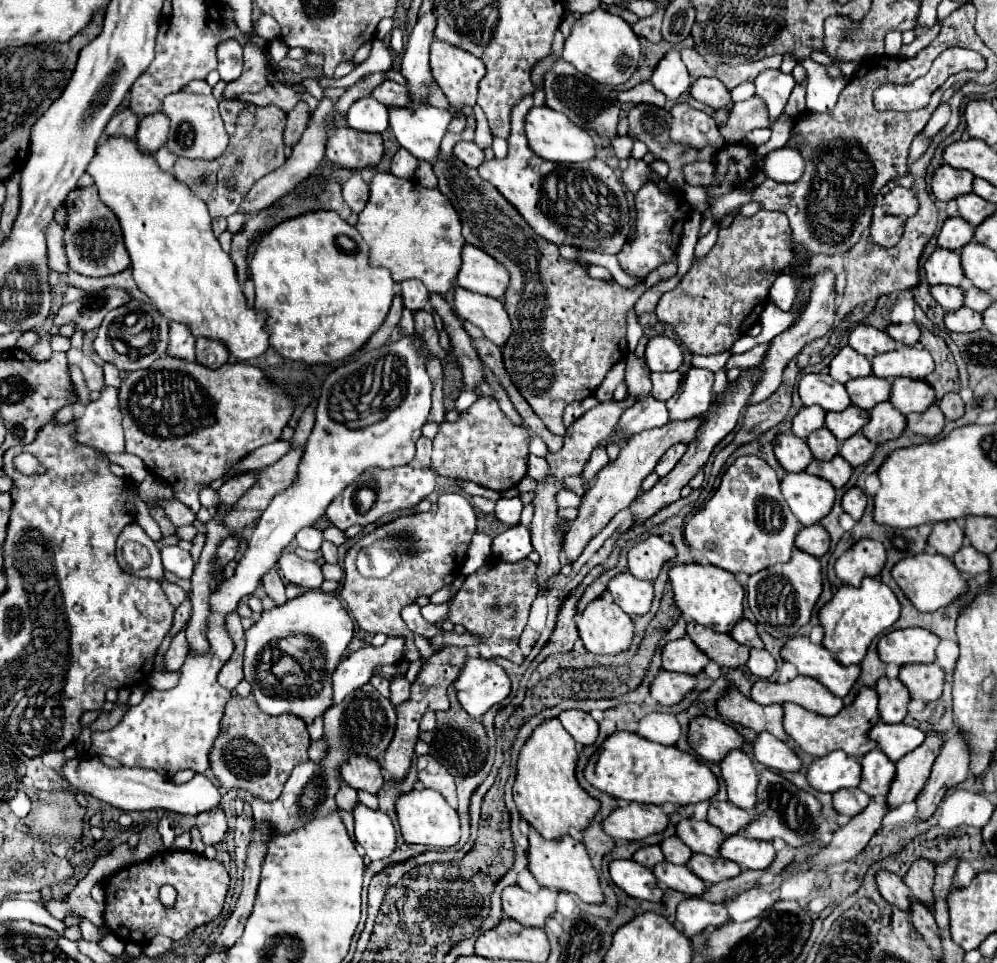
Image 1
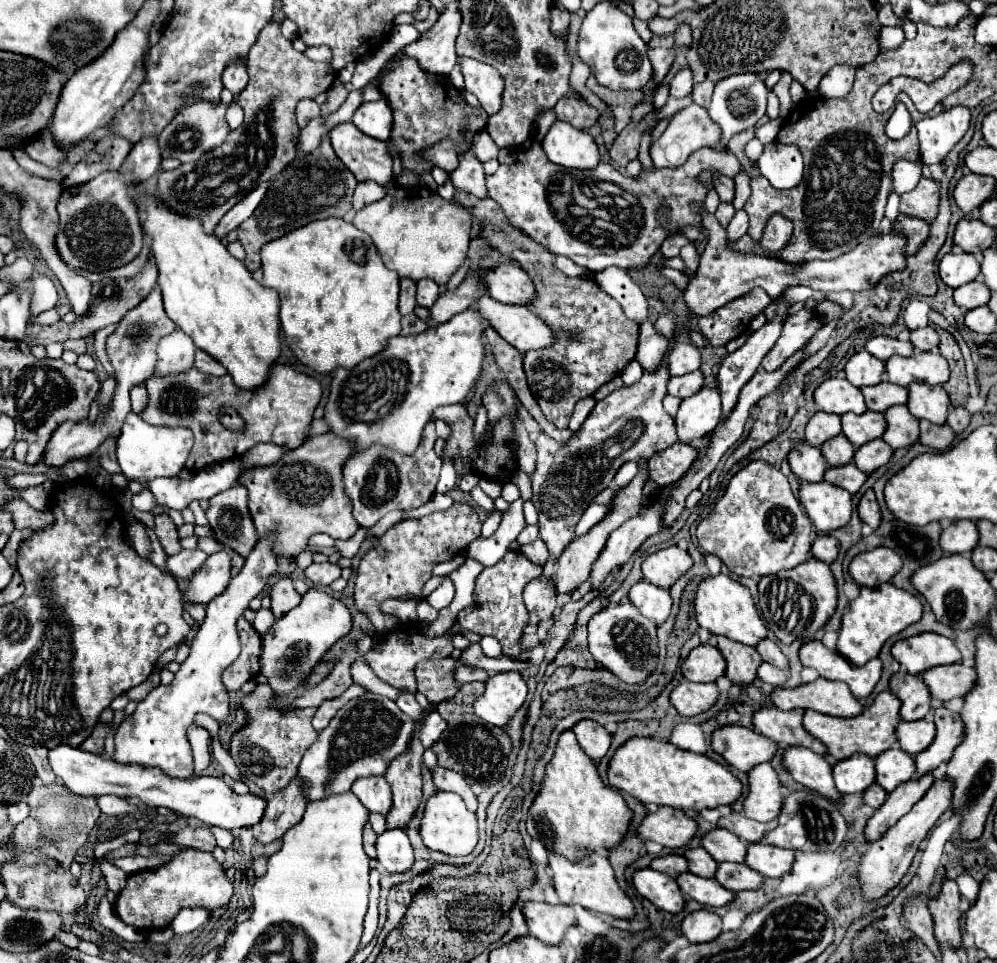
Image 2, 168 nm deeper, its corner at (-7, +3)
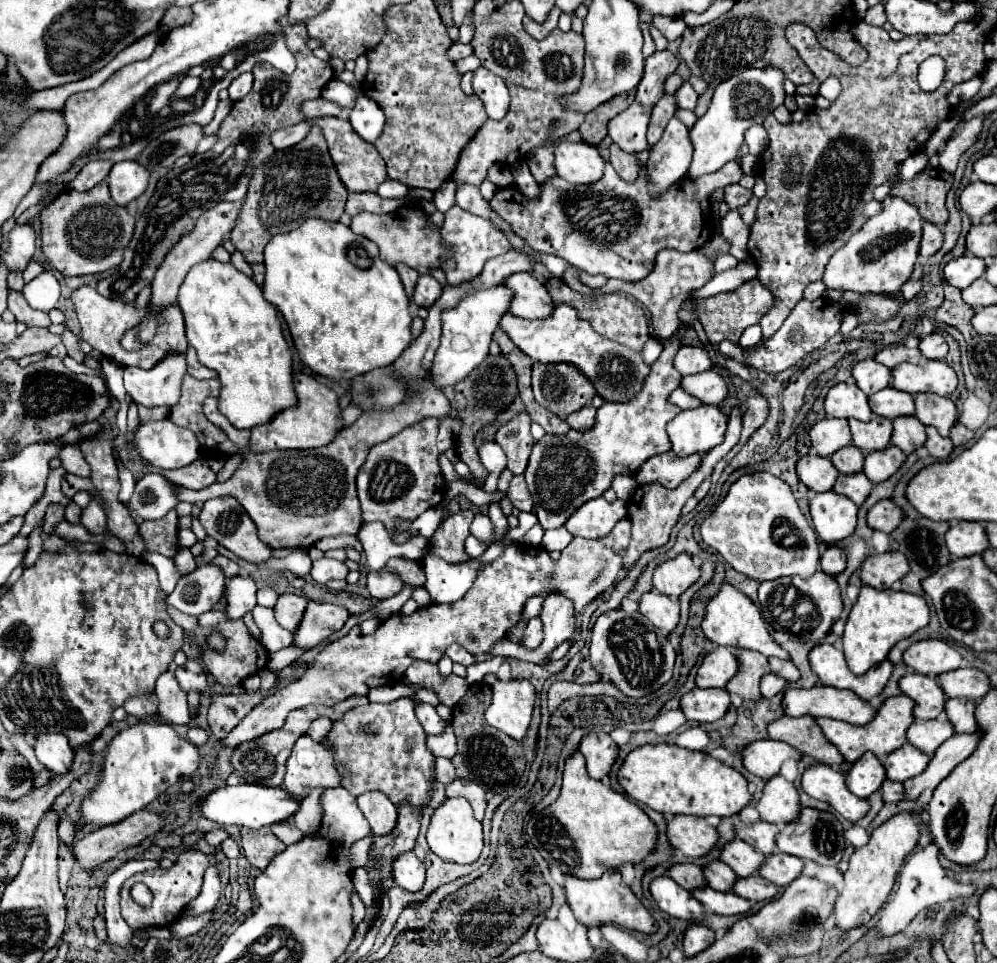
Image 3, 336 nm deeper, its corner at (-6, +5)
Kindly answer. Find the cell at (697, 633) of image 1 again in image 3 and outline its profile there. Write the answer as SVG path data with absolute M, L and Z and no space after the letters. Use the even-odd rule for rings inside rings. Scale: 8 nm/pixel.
M733 647L733 655L739 661L739 671L727 683L727 691L737 693L741 699L759 699L759 679L771 673L767 657L757 651L743 651L739 647Z

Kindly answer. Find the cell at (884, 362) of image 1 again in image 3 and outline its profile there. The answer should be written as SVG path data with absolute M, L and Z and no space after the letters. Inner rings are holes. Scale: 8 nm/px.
M923 359L921 363L901 363L893 373L893 387L919 393L919 391L933 391L939 395L951 395L957 387L955 371L943 359Z

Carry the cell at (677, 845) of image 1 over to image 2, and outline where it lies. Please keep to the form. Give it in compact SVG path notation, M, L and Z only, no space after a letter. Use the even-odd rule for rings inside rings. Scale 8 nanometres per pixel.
M688 849L684 853L688 865L690 865L690 873L698 875L698 877L704 877L704 879L714 879L716 875L716 861L712 859L712 855L706 853L706 849Z

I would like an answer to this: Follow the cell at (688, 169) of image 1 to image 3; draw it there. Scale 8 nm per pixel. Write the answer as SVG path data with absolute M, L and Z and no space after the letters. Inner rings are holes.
M733 183L733 185L729 185L729 187L725 187L725 203L729 205L729 209L737 209L737 207L741 207L743 203L747 203L749 201L749 197L751 197L753 193L749 191L749 189L743 189L741 185L737 185L737 183Z

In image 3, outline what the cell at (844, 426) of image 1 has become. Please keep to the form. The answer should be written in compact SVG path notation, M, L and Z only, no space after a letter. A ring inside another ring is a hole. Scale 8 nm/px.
M873 417L867 423L849 419L849 427L851 427L851 435L853 435L853 445L863 449L865 453L885 449L891 439L891 431L893 431L891 421L885 417Z

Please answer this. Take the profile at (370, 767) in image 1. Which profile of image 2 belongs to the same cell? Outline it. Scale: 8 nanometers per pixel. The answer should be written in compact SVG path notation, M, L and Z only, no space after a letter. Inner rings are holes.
M362 777L354 783L352 793L362 801L370 813L386 815L392 807L390 785L384 777Z

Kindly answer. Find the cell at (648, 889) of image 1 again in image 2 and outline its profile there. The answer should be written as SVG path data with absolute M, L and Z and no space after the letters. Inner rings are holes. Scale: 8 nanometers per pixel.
M640 869L634 873L634 887L642 897L652 901L658 909L668 911L672 915L680 913L684 909L682 891L676 883L676 879L654 871L654 869Z

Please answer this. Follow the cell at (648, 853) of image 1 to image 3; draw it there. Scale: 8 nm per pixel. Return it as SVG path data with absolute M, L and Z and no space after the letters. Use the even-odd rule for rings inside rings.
M677 863L677 865L671 865L667 875L671 879L675 879L681 887L685 887L687 891L693 891L695 887L701 887L705 885L705 879L703 879L703 873L701 873L701 867L693 865L693 863Z

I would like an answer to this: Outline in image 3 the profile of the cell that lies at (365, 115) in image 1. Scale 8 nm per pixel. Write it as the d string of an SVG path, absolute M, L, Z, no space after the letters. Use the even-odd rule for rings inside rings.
M365 95L357 99L357 105L351 109L349 121L353 129L359 133L359 137L363 137L369 143L375 143L385 127L385 115L381 107Z

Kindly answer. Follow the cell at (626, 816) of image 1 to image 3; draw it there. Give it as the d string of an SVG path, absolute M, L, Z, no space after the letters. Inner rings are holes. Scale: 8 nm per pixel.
M675 815L673 819L667 821L667 839L671 843L673 849L679 849L681 853L685 853L687 857L701 857L705 853L709 853L711 847L715 847L717 843L717 829L707 825L705 819L701 817L691 817L691 815Z

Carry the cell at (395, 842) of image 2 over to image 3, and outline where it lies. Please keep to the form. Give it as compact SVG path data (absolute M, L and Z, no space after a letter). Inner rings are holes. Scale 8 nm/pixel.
M413 851L401 853L391 863L391 873L399 887L407 891L417 891L425 883L425 865L415 857Z

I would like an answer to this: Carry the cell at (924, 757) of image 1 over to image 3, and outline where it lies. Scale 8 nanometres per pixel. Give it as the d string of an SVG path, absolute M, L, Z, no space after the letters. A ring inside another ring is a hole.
M947 699L945 701L947 719L955 727L955 733L959 733L959 735L977 731L973 711L975 711L975 701L971 701L971 699Z

